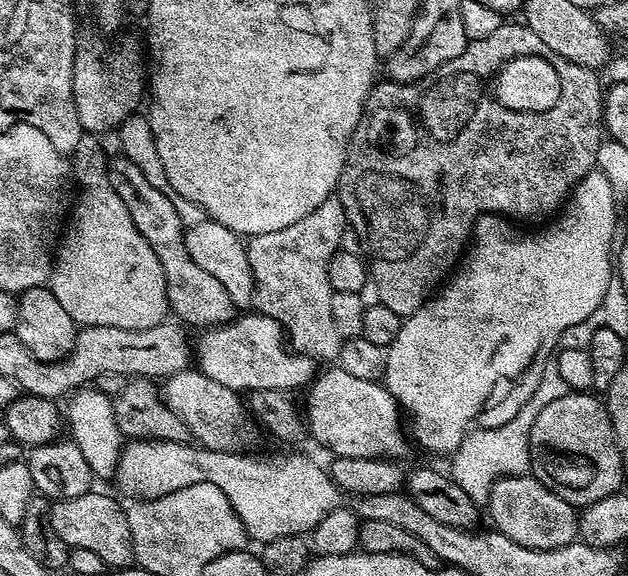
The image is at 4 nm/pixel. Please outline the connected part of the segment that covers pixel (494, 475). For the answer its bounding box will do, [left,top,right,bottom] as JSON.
[448,365,568,504]

